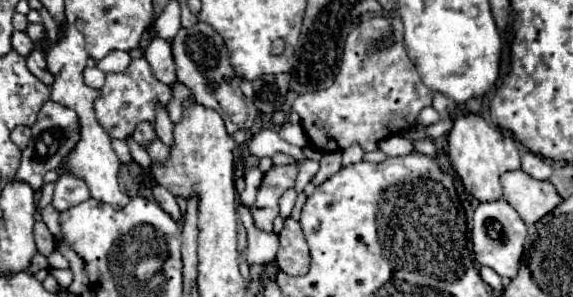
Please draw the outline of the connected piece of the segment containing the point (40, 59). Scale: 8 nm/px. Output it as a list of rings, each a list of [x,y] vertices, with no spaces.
[[[34,50],[34,52],[26,58],[26,62],[28,62],[30,72],[32,72],[36,78],[40,78],[46,86],[52,86],[54,76],[48,72],[48,68],[46,68],[46,58],[44,58],[44,54],[42,54],[40,50]]]

